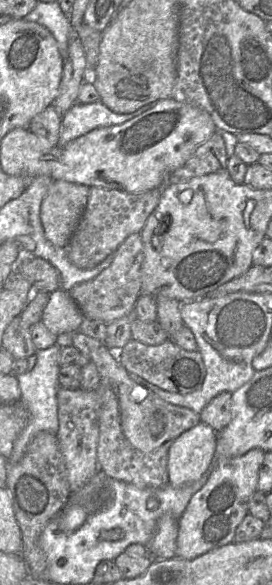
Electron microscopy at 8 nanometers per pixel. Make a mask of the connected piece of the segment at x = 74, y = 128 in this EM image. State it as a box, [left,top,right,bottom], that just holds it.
[60,101,155,145]

